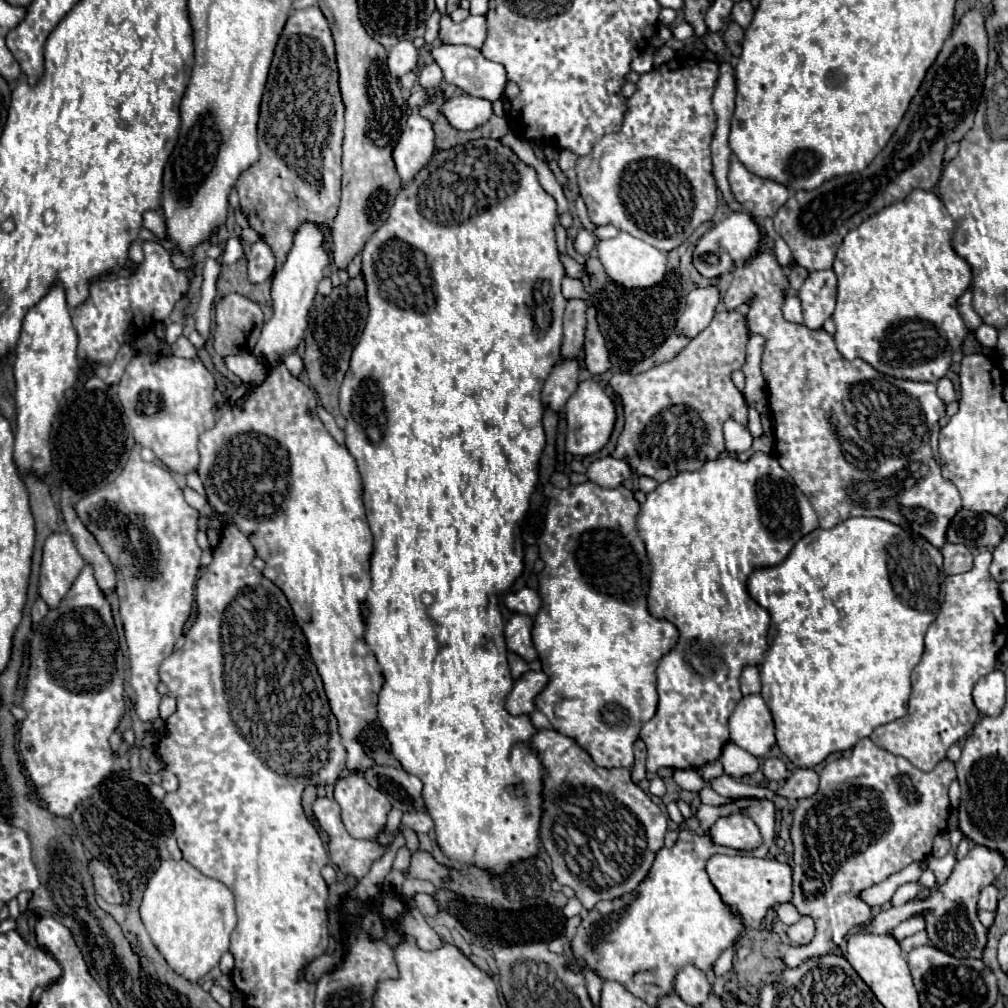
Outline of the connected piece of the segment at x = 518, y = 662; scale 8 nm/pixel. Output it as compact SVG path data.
M510 653L510 672L512 678L516 681L518 680L524 671L529 670L529 665L522 657Z

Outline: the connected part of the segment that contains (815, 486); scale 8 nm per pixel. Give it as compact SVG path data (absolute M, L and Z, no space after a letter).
M756 217L752 219L760 227L760 247L752 259L732 271L732 283L724 295L724 305L734 309L748 303L748 329L752 335L762 335L766 339L762 375L770 395L768 403L774 423L774 451L778 463L808 497L818 513L822 529L830 529L854 515L880 517L904 527L906 531L920 533L934 547L942 547L946 541L946 527L962 507L962 501L958 489L940 475L940 465L932 455L930 433L946 409L936 395L936 385L884 375L862 359L848 361L838 353L834 337L824 329L808 329L806 325L784 321L782 305L790 287L788 277L772 253L774 241L768 237L762 223Z

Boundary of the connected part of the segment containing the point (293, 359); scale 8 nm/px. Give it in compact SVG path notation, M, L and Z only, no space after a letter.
M292 349L292 353L288 353L284 363L286 363L286 367L290 369L292 375L300 375L300 371L302 371L302 357L298 355L296 349Z

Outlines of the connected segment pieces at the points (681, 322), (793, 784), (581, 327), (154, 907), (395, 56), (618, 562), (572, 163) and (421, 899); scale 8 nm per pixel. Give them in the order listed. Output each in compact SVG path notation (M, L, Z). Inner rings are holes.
M718 285L692 289L686 297L686 309L676 323L676 333L686 337L696 337L712 321L718 303L720 303Z
M796 769L786 783L780 787L780 793L788 799L812 797L818 789L818 775L814 769Z
M568 299L564 311L564 341L560 357L576 357L580 347L584 345L584 333L586 333L586 301Z
M168 859L146 885L140 919L166 963L184 979L198 983L228 951L230 933L236 927L234 897L224 883L202 875L188 861Z
M400 41L398 45L390 47L386 63L388 63L390 75L396 77L396 79L400 79L408 71L416 69L416 65L418 65L418 51L412 45L412 41Z
M586 481L582 485L570 485L568 489L558 489L554 485L546 485L544 493L550 497L550 503L548 503L548 513L546 513L546 521L544 521L544 533L538 541L540 545L540 553L542 553L542 559L544 559L544 569L542 573L538 575L540 579L540 597L542 597L542 607L540 611L536 613L534 617L534 627L532 627L532 641L534 641L534 647L538 651L538 657L542 664L542 671L548 675L548 685L537 697L536 709L540 709L548 721L552 723L552 727L558 731L558 733L564 733L572 739L578 741L578 745L582 749L586 749L594 763L600 765L600 767L632 767L634 763L634 741L638 739L638 733L640 733L640 727L642 723L646 723L648 719L654 717L656 713L656 705L658 705L658 695L656 695L656 663L676 645L678 641L678 629L670 623L670 621L664 621L664 619L656 619L652 617L646 609L646 593L648 593L648 579L650 579L650 565L648 565L648 557L646 557L646 549L644 549L644 541L640 539L638 531L636 531L636 515L638 515L638 501L634 499L632 491L626 489L626 487L616 487L616 489L602 489L598 487L596 483L592 481Z
M560 151L560 159L558 159L558 165L562 171L568 171L568 169L574 169L576 167L576 155L572 151Z
M416 895L414 901L416 901L416 905L420 907L420 911L424 915L436 915L438 907L436 907L436 903L434 903L434 899L430 895Z

